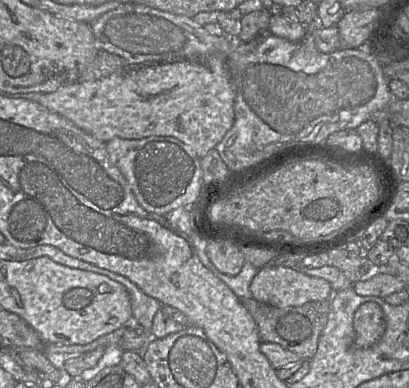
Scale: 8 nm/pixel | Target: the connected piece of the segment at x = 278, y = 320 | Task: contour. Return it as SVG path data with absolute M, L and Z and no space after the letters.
M240 299L257 325L261 343L276 343L283 348L311 360L318 347L319 337L327 323L330 312L330 301L314 301L302 306L278 308L255 300Z

